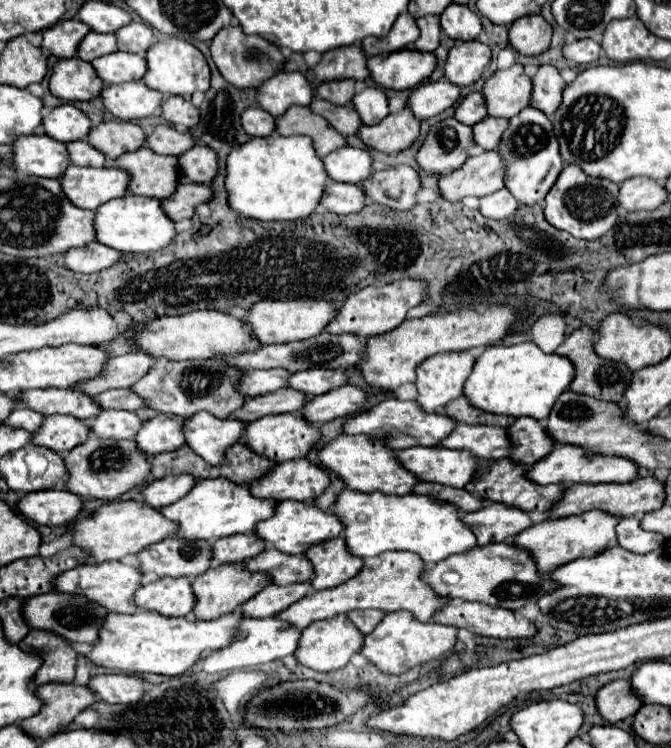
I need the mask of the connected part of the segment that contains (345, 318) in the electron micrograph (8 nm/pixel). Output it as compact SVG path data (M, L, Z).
M396 280L384 286L366 286L354 294L350 294L342 306L338 308L338 316L330 320L326 332L330 334L356 334L362 338L378 336L382 332L390 332L396 328L408 314L410 308L418 306L426 296L426 284L422 280Z

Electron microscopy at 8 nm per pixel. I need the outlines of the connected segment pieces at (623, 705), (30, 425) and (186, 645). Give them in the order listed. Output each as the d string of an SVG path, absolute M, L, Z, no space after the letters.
M614 680L598 690L596 706L600 714L614 724L618 720L634 716L640 710L642 700L634 696L634 690L630 688L628 680Z
M20 406L20 408L16 408L14 412L10 412L10 416L4 420L4 426L24 428L24 430L28 430L28 432L36 432L36 430L40 428L42 420L44 420L42 414L30 410L30 408Z
M138 610L136 614L108 614L98 632L98 640L94 642L92 652L88 652L86 658L96 666L120 670L124 674L180 676L198 662L202 650L218 650L230 644L240 620L240 610L210 622L190 618L166 618L158 616L156 612L144 610Z

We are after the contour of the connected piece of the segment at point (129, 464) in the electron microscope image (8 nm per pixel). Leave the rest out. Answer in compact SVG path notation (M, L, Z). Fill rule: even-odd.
M90 436L86 444L70 450L62 460L68 470L66 488L82 498L116 500L128 490L142 486L150 476L150 458L136 450L134 440L100 440Z

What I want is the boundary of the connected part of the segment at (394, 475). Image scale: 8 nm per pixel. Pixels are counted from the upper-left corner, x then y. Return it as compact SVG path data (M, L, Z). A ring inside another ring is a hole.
M340 434L318 450L318 460L322 462L326 470L334 472L350 490L356 490L356 492L368 494L368 492L380 490L384 494L404 496L404 494L410 494L412 486L418 482L414 474L410 476L410 472L406 472L402 464L398 464L396 450L386 448L380 440L370 440L368 436Z

